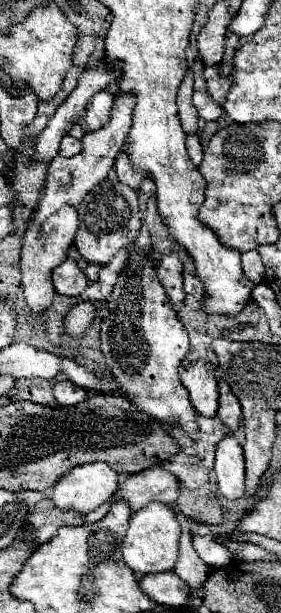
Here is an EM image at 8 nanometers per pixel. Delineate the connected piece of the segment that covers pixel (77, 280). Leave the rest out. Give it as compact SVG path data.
M67 257L59 267L53 269L53 285L61 295L81 295L89 285L85 273L77 267L73 257Z

